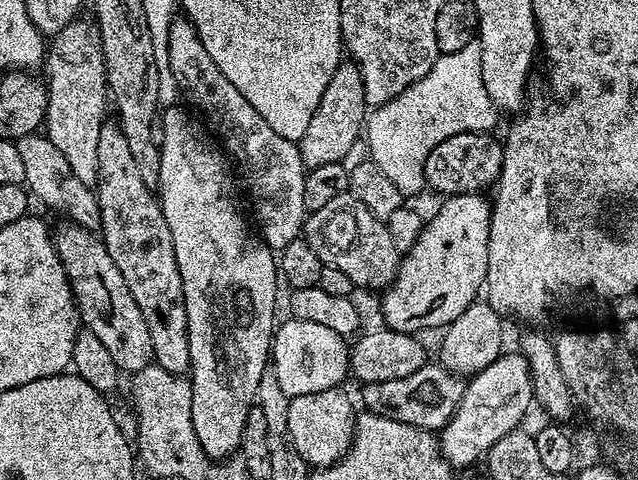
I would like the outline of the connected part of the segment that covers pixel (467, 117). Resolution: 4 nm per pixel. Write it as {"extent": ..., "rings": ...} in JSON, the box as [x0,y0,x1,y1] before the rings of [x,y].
{"extent":[367,40,497,196],"rings":[[[474,40],[459,52],[438,53],[432,70],[368,115],[367,154],[402,194],[410,196],[426,189],[424,161],[437,144],[459,133],[492,131],[497,117],[497,105],[487,94],[487,84],[483,84],[481,43]]]}

